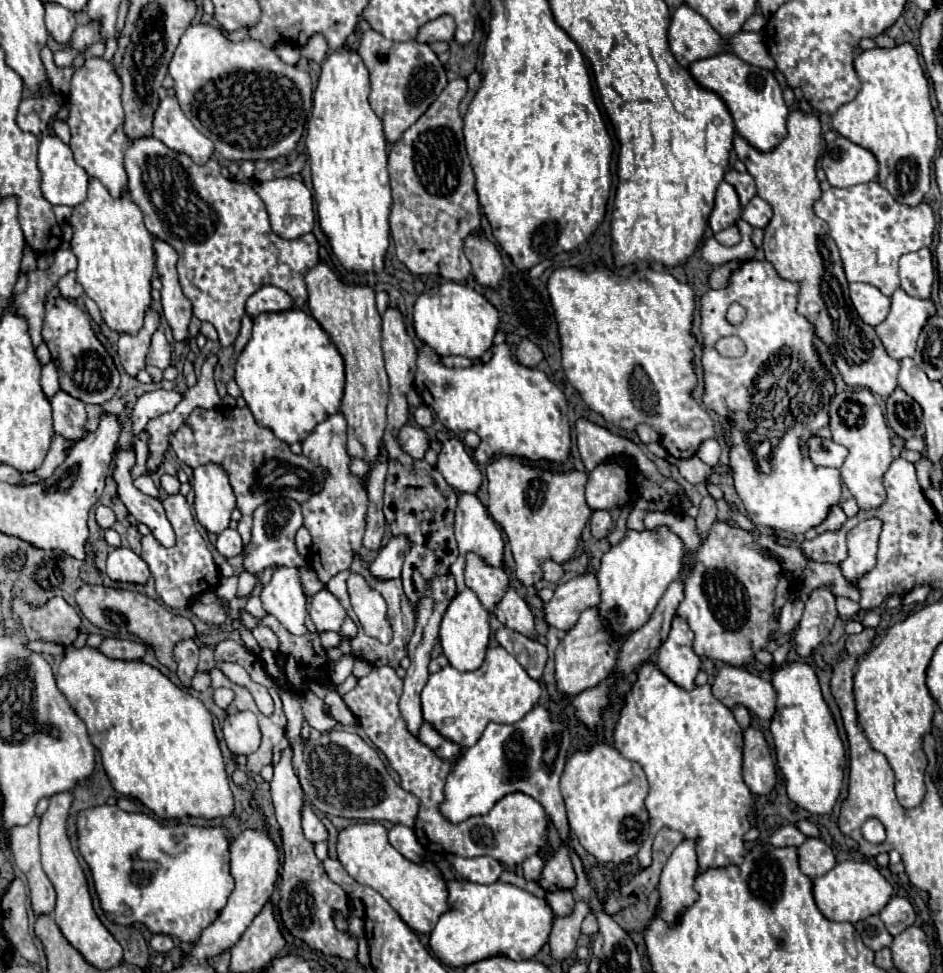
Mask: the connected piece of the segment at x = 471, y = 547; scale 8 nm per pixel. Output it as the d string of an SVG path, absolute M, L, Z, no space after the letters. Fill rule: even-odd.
M460 494L460 502L458 502L458 508L456 508L456 542L458 542L458 560L452 564L450 572L452 576L456 576L456 592L462 592L466 588L464 584L464 556L468 552L474 552L478 554L486 564L490 566L498 566L502 568L504 566L504 556L506 556L506 544L504 544L504 538L502 538L502 530L500 526L490 520L484 504L476 498L476 494Z

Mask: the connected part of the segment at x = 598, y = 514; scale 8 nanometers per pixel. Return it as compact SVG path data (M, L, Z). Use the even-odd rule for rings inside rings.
M596 510L592 516L592 536L594 538L606 538L612 530L612 518L606 510Z

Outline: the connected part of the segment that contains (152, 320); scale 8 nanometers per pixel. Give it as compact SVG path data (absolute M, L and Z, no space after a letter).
M148 310L144 326L136 336L120 334L118 356L120 356L120 362L122 362L124 370L128 372L128 376L136 378L136 374L142 368L146 368L144 360L146 360L146 354L148 354L148 344L150 344L150 338L156 330L158 330L158 314Z

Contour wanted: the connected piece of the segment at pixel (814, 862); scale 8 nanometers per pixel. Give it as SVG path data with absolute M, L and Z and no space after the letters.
M806 838L806 842L798 846L798 864L806 876L816 878L832 870L836 858L832 848L826 846L820 838Z

